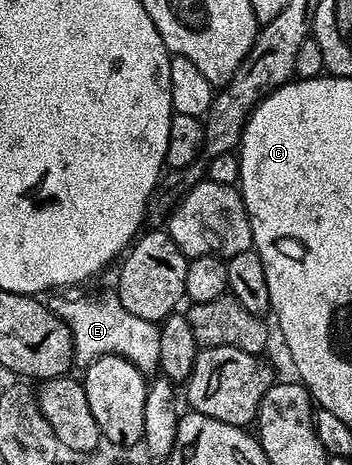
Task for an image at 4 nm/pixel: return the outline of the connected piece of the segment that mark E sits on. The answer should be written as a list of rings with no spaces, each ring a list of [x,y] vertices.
[[[54,293],[46,299],[46,306],[53,315],[59,316],[67,324],[72,334],[74,363],[87,367],[103,355],[119,355],[129,360],[144,374],[154,373],[159,360],[160,327],[151,321],[142,320],[124,308],[116,293],[101,298],[67,298],[62,293]]]

